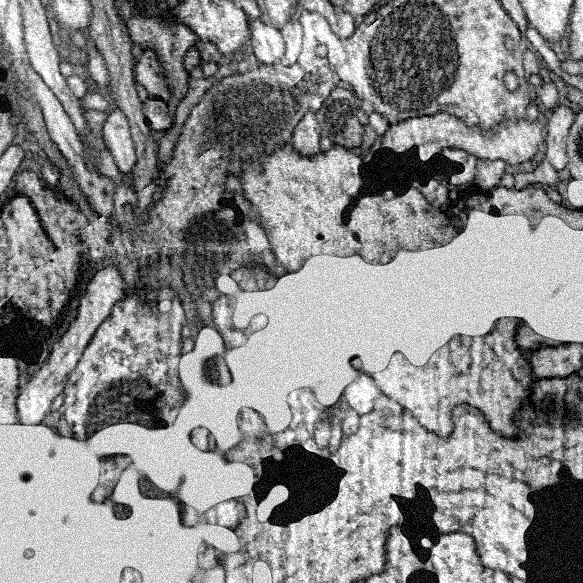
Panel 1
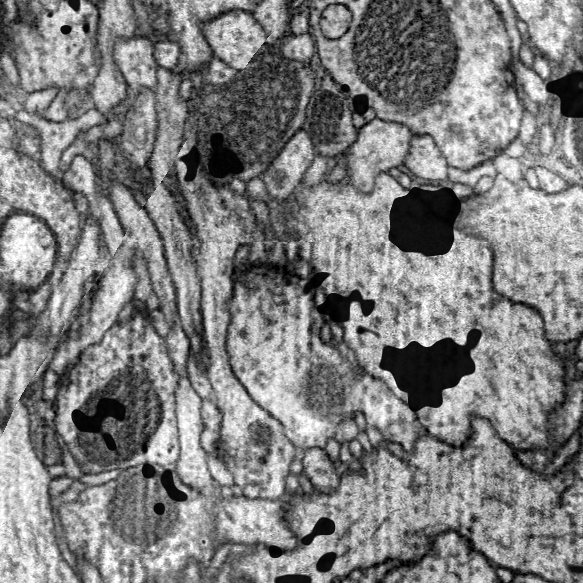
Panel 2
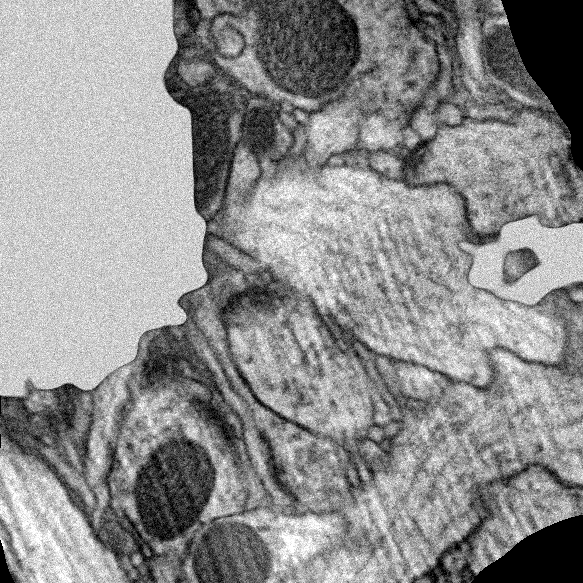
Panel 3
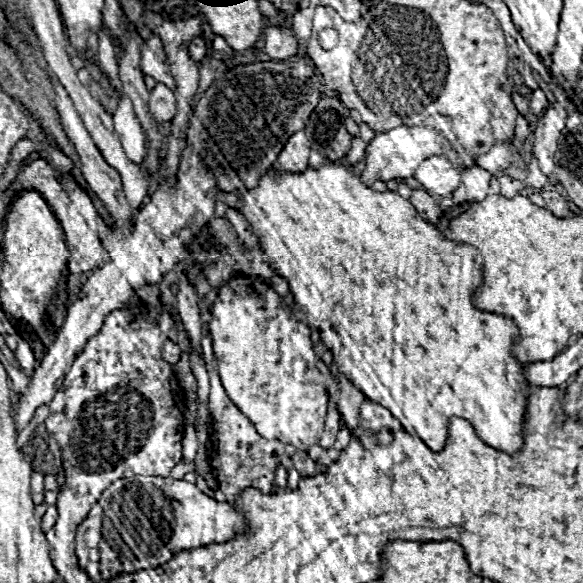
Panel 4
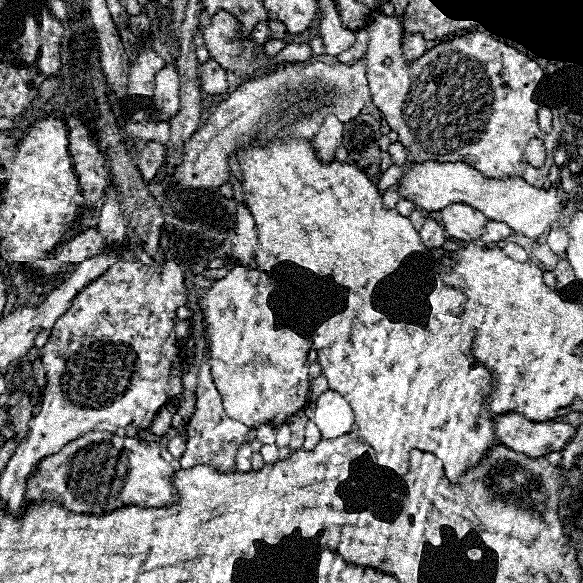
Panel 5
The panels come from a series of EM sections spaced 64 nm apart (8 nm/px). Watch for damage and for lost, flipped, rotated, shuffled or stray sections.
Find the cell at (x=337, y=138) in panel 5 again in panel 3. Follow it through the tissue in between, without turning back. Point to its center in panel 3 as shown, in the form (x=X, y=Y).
(x=246, y=170)

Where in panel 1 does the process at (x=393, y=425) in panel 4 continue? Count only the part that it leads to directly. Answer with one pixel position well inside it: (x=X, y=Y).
(x=387, y=407)

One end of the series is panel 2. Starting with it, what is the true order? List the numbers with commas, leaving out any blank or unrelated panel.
2, 3, 4, 1, 5

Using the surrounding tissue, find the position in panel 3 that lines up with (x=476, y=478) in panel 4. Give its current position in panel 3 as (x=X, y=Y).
(x=532, y=397)

